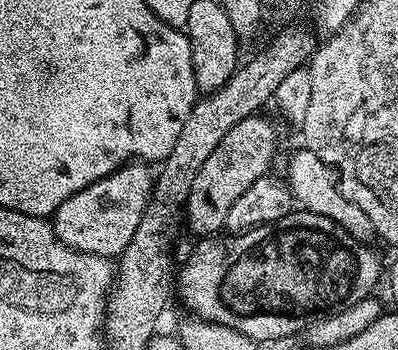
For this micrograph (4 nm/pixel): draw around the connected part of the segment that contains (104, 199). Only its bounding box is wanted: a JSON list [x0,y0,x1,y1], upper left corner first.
[53,164,153,259]

